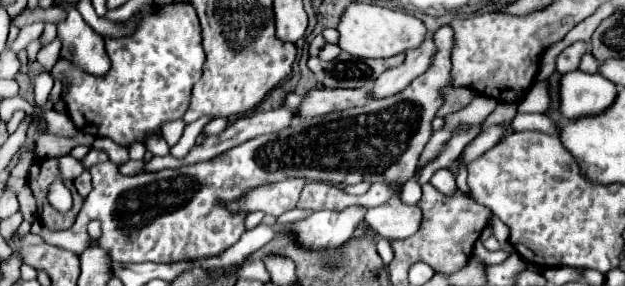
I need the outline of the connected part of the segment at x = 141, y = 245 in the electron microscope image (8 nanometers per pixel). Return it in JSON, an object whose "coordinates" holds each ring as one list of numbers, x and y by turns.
{"coordinates":[[444,25,434,31,432,39,436,53,430,69,416,77,398,95,322,117,300,119,286,127,286,131,260,135,258,139,234,147,234,151,226,151,226,155,196,165,184,165,180,169,126,177,118,173,112,161,96,163,90,167,92,191,74,225,66,231,50,231,36,219,32,223,32,233,40,235,46,243,82,253,90,243,86,223,98,219,102,223,100,245,110,251,114,261,192,261,198,257,220,255,240,239,246,231,246,213,232,215,220,203,234,201,242,193,264,183,302,177,306,181,332,185,368,181,402,187,414,175,418,157,432,135,430,121,442,105,440,87,450,85,452,29]]}

